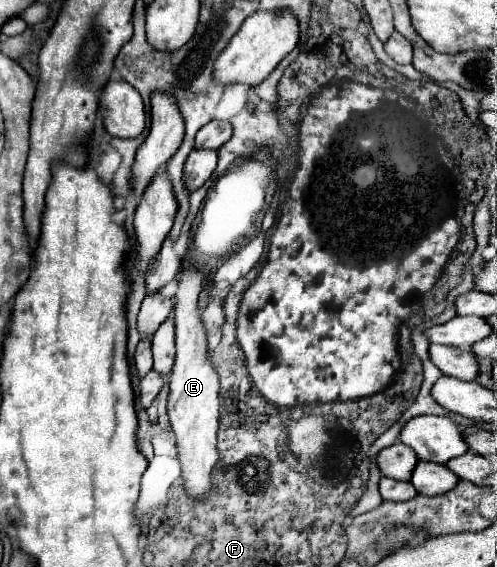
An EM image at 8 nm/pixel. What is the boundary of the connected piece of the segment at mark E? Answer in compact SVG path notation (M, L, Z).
M193 265L185 267L179 275L177 303L173 309L175 317L175 343L177 357L173 371L169 375L169 403L167 413L175 433L175 441L179 447L181 475L185 481L185 489L191 497L201 499L209 491L209 473L217 463L217 427L219 427L219 375L213 369L207 351L207 331L201 321L201 311L197 305L197 297L203 289L205 273Z

